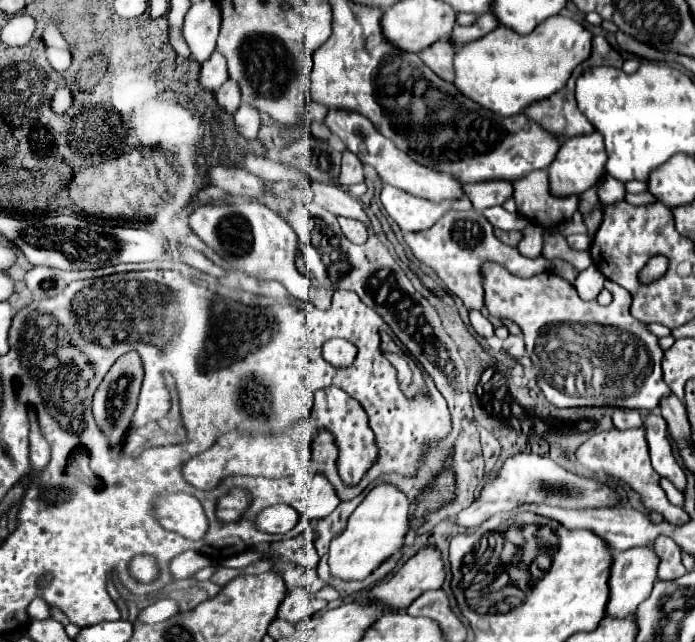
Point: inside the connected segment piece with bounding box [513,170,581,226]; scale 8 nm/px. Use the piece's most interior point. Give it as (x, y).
(534, 201)

